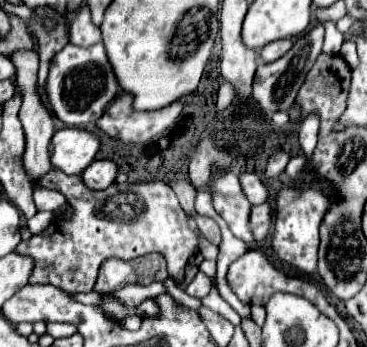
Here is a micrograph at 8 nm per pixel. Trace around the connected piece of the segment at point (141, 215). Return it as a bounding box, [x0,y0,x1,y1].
[16,169,200,293]

